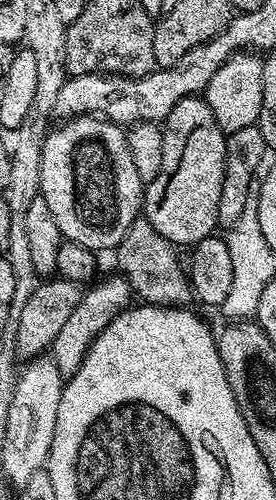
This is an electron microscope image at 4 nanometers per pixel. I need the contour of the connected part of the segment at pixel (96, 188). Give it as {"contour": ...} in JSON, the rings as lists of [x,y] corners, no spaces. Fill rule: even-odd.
{"contour":[[[97,115],[74,116],[61,124],[64,124],[61,128],[53,127],[44,137],[40,195],[46,198],[46,206],[54,213],[54,222],[58,222],[58,230],[65,241],[93,250],[114,250],[141,215],[146,187],[138,178],[138,170],[134,170],[125,129]]]}

